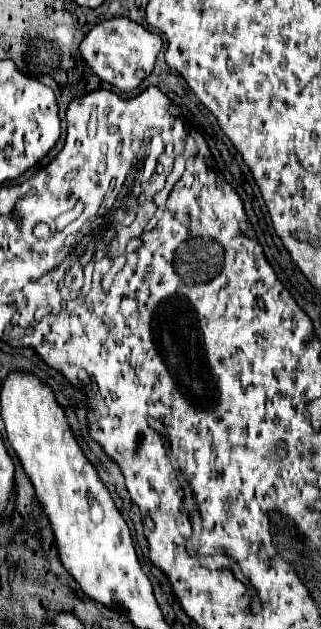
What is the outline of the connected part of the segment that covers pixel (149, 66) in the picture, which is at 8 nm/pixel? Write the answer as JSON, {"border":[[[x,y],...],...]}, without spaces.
{"border":[[[121,16],[121,18],[111,18],[95,24],[91,32],[81,40],[79,50],[83,60],[89,60],[91,71],[103,82],[109,82],[119,90],[129,92],[129,90],[135,90],[151,74],[161,46],[163,46],[163,40],[159,34],[153,34],[145,30],[141,24]]]}

